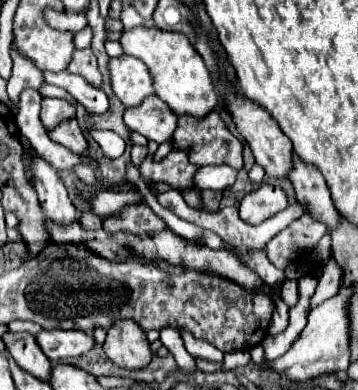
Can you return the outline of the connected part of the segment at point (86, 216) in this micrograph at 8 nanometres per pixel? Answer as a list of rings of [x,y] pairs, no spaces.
[[[84,211],[84,213],[82,213],[80,223],[82,223],[86,229],[92,229],[92,231],[96,231],[98,227],[102,227],[102,219],[100,219],[98,215],[90,213],[90,211]]]

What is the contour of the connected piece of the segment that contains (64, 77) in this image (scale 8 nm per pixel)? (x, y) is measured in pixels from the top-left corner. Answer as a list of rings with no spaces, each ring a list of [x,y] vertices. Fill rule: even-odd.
[[[60,71],[58,75],[44,73],[44,79],[46,79],[46,83],[52,83],[56,87],[66,89],[88,113],[98,115],[98,113],[106,113],[108,111],[108,97],[104,95],[104,91],[92,87],[80,75],[72,75],[68,71]]]

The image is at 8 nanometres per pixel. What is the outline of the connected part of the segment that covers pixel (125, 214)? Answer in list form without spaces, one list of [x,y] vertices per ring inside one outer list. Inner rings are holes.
[[[146,203],[126,205],[120,215],[112,215],[104,219],[104,231],[108,231],[110,235],[124,231],[138,237],[150,237],[164,229],[168,229],[166,223]]]

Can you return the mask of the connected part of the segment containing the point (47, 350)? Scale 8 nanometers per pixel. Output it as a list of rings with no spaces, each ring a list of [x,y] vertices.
[[[40,331],[36,341],[50,361],[80,357],[96,345],[94,337],[84,331]]]

